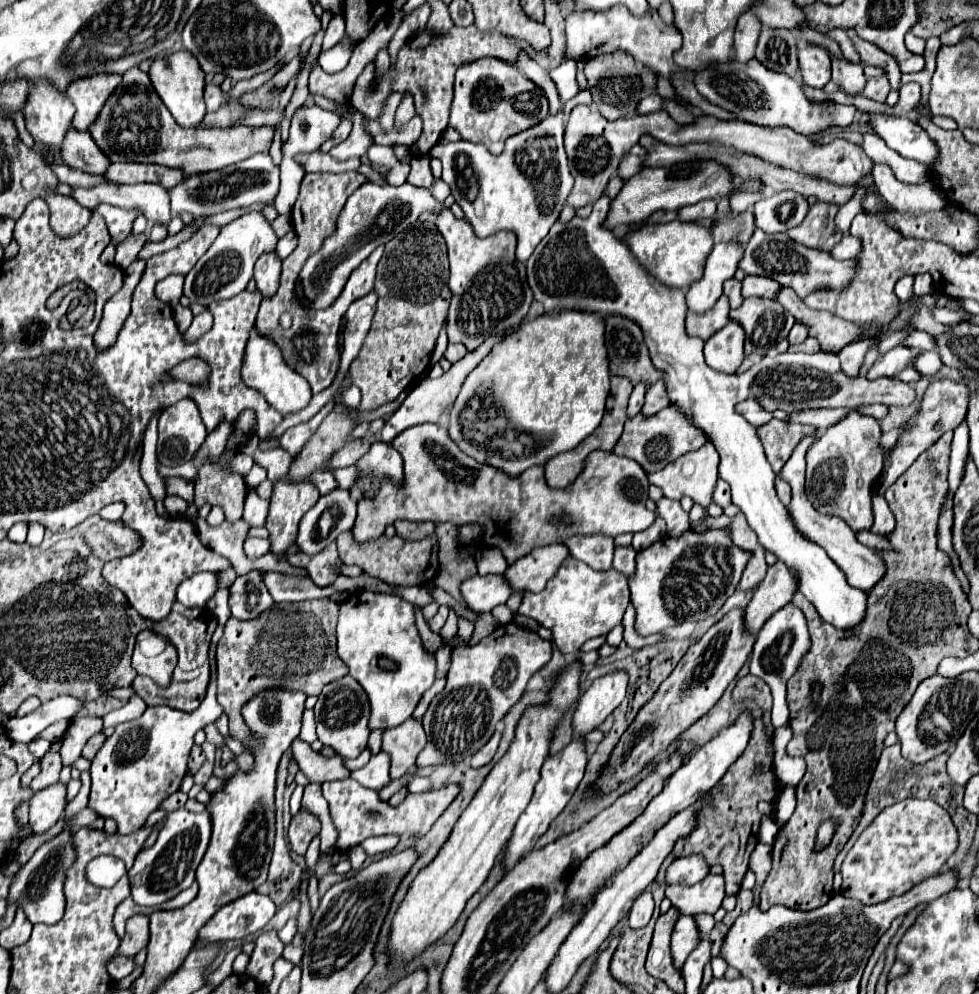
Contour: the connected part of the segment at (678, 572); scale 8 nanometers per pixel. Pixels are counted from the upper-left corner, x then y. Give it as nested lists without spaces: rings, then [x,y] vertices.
[[[688,530],[680,538],[664,538],[640,550],[636,572],[628,578],[638,634],[658,634],[684,620],[704,620],[716,614],[734,594],[748,560],[750,554],[734,546],[724,530],[708,530],[706,534]]]

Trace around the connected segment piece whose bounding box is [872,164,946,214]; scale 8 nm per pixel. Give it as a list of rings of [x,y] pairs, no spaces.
[[[874,164],[872,168],[874,184],[878,194],[884,196],[884,200],[894,206],[898,212],[936,212],[946,206],[946,198],[942,190],[936,188],[934,182],[924,182],[918,186],[908,186],[896,180],[892,174],[892,168],[888,164]]]

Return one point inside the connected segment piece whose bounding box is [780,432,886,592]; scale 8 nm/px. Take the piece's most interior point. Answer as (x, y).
(863, 568)

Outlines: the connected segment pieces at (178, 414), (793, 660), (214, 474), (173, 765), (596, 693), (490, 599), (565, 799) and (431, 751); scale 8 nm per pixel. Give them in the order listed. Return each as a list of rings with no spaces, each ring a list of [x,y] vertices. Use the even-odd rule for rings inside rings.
[[[190,398],[170,406],[170,410],[164,410],[158,418],[158,460],[164,466],[178,466],[188,460],[198,452],[198,448],[206,440],[206,426],[202,426],[202,418],[198,414],[198,408]]]
[[[786,604],[784,608],[780,608],[772,618],[766,620],[764,628],[758,632],[758,638],[756,638],[752,656],[750,656],[750,674],[762,678],[772,690],[772,698],[774,698],[772,726],[774,728],[788,724],[786,682],[788,682],[790,674],[794,674],[794,668],[798,668],[798,662],[802,660],[806,650],[810,650],[810,636],[808,636],[808,628],[806,628],[806,618],[804,618],[802,610],[794,604]]]
[[[200,466],[196,490],[196,506],[220,504],[226,520],[234,522],[242,518],[246,500],[246,482],[242,476],[224,470],[224,466]]]
[[[218,625],[210,643],[209,661],[211,680],[208,694],[194,712],[178,712],[166,706],[148,708],[140,718],[118,724],[114,734],[106,738],[104,746],[92,760],[92,790],[88,798],[88,808],[92,808],[100,818],[116,820],[118,834],[126,836],[140,830],[146,818],[160,808],[160,804],[174,794],[182,778],[186,776],[186,764],[190,758],[190,748],[194,744],[194,734],[210,722],[216,722],[222,714],[218,704],[216,648],[223,635],[224,626]]]
[[[624,670],[610,672],[602,678],[596,678],[590,688],[584,692],[578,710],[574,714],[574,736],[590,732],[610,716],[626,696],[628,674]]]
[[[476,576],[460,584],[460,594],[472,612],[490,612],[492,608],[506,604],[512,590],[506,586],[504,576]]]
[[[570,742],[566,748],[562,748],[558,754],[550,756],[544,766],[542,766],[542,772],[540,772],[540,780],[534,788],[534,796],[528,804],[528,808],[522,812],[522,816],[518,818],[516,822],[516,828],[514,828],[514,834],[508,842],[508,852],[506,852],[506,870],[512,870],[512,866],[516,862],[520,862],[522,856],[526,856],[526,852],[530,852],[536,844],[536,840],[548,830],[548,824],[552,822],[552,818],[556,818],[564,808],[566,804],[570,802],[572,794],[576,792],[582,776],[584,776],[584,770],[586,770],[586,764],[588,764],[588,750],[586,750],[586,742]]]
[[[518,624],[496,628],[474,646],[452,650],[452,668],[446,686],[438,692],[422,718],[428,742],[418,754],[416,768],[454,764],[476,754],[494,734],[496,724],[520,700],[528,680],[552,656],[552,644]]]

